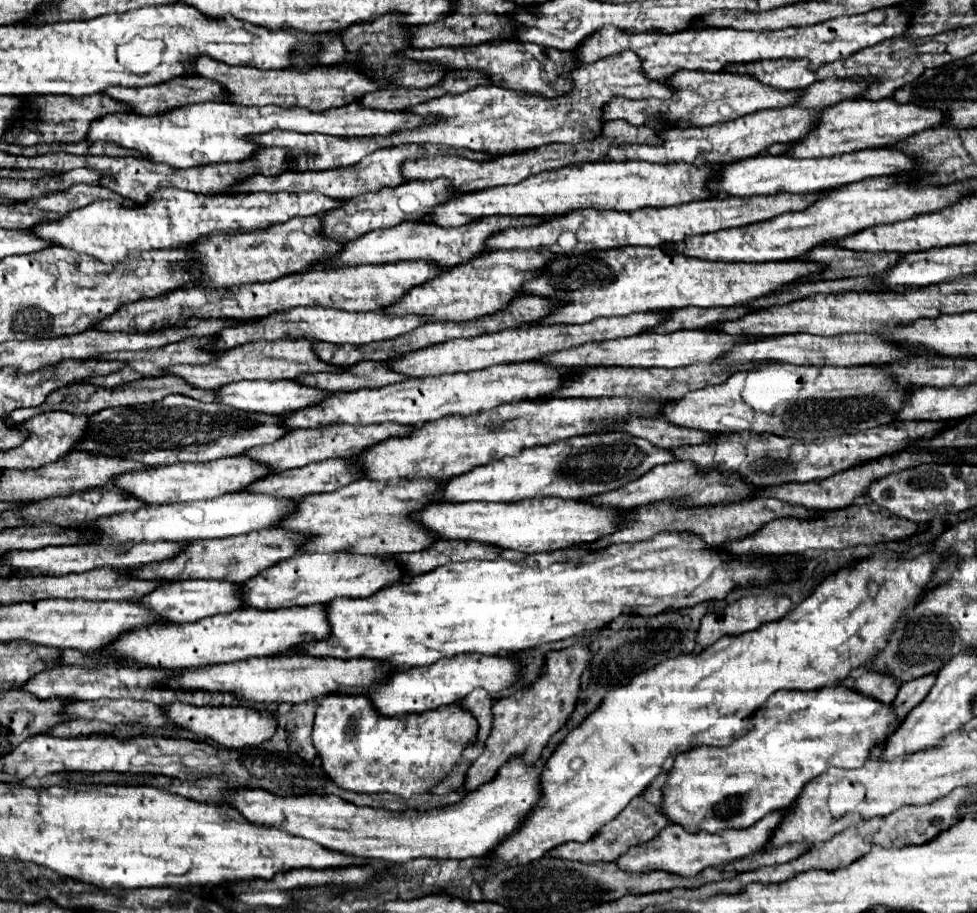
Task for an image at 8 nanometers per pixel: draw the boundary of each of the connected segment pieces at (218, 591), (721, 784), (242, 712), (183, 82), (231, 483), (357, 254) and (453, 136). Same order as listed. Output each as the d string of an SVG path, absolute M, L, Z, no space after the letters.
M204 579L174 581L168 585L162 585L160 589L142 597L140 603L144 607L156 611L158 615L162 615L166 621L172 621L172 623L192 623L192 621L200 621L204 617L212 617L218 613L232 613L244 605L242 597L240 597L240 587L236 583L204 581Z
M846 687L774 693L760 709L756 709L752 719L754 727L744 737L732 741L732 745L702 745L676 757L668 773L668 781L662 787L660 803L660 809L670 823L680 823L680 827L684 827L690 833L698 833L702 829L708 833L718 833L724 829L750 827L774 809L792 805L796 797L802 793L804 785L826 769L824 765L842 769L854 769L864 765L870 755L870 749L886 737L888 725L898 723L892 705L882 705Z
M172 703L164 707L164 713L182 729L188 729L196 735L204 735L220 743L222 747L228 749L242 749L248 745L260 745L276 733L278 721L272 715L260 715L260 711L244 705L232 705L232 707L196 707L196 705L186 705L186 703Z
M190 77L190 79L172 79L168 83L144 87L144 89L124 89L124 87L110 87L106 93L142 115L156 115L156 113L166 113L168 109L180 109L180 105L192 105L192 103L204 103L204 101L228 101L228 95L224 87L212 79L204 77Z
M228 457L228 459L216 459L208 463L176 463L160 469L146 469L146 471L134 471L126 473L122 477L116 477L116 487L120 487L124 493L134 495L150 505L164 505L164 503L180 503L180 501L194 501L194 499L214 499L226 493L244 491L248 485L252 485L258 479L268 477L268 469L264 465L252 465L250 457Z
M482 217L460 227L440 227L434 223L404 223L392 229L376 229L356 241L350 241L346 243L340 255L324 263L334 267L350 267L366 263L396 263L396 261L424 259L448 267L448 265L458 265L460 261L464 261L464 257L476 257L476 253L490 253L490 249L486 249L486 239L512 225L522 227L522 225L540 225L540 223L544 223L544 217Z
M626 49L624 53L616 53L616 57L604 57L604 61L596 61L592 65L582 65L572 71L574 89L566 95L544 99L540 95L508 91L496 85L476 87L462 95L446 95L422 105L412 107L412 111L420 115L438 113L442 119L436 125L426 125L422 129L404 131L400 135L410 135L412 143L442 143L450 147L464 147L480 153L504 155L512 151L536 149L548 143L580 143L594 139L602 133L602 109L616 95L626 99L644 99L658 97L670 99L674 89L666 81L652 81L644 77L640 69L640 57Z

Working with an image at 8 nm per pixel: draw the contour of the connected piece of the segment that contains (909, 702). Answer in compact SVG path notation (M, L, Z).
M922 677L922 679L914 679L908 681L896 695L894 705L896 705L896 713L900 713L900 717L906 717L906 713L910 713L912 707L916 707L930 691L930 687L934 685L934 677Z

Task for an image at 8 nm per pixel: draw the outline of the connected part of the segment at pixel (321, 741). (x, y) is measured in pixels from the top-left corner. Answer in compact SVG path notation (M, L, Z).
M330 695L320 701L314 721L314 747L320 753L322 767L330 775L330 779L342 787L356 793L398 793L402 797L410 797L414 793L430 792L452 771L464 745L476 741L478 721L460 705L444 706L436 709L436 713L410 713L406 717L380 717L376 709L372 709L372 701L366 695Z

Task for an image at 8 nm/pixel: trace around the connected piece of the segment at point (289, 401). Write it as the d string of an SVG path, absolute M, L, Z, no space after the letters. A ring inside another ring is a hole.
M238 381L238 383L232 383L232 385L224 385L220 389L220 395L218 395L216 401L224 403L232 409L240 409L240 411L284 415L284 413L294 413L296 409L306 409L306 405L318 405L326 397L328 397L328 393L324 393L320 389L300 385L296 381Z

